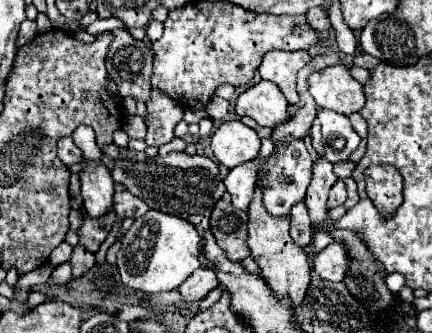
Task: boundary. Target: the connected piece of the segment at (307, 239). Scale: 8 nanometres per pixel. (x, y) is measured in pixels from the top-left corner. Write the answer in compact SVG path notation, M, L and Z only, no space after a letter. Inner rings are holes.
M305 202L293 204L293 210L291 210L291 236L301 248L311 244L311 220L309 220L309 212L305 208Z

